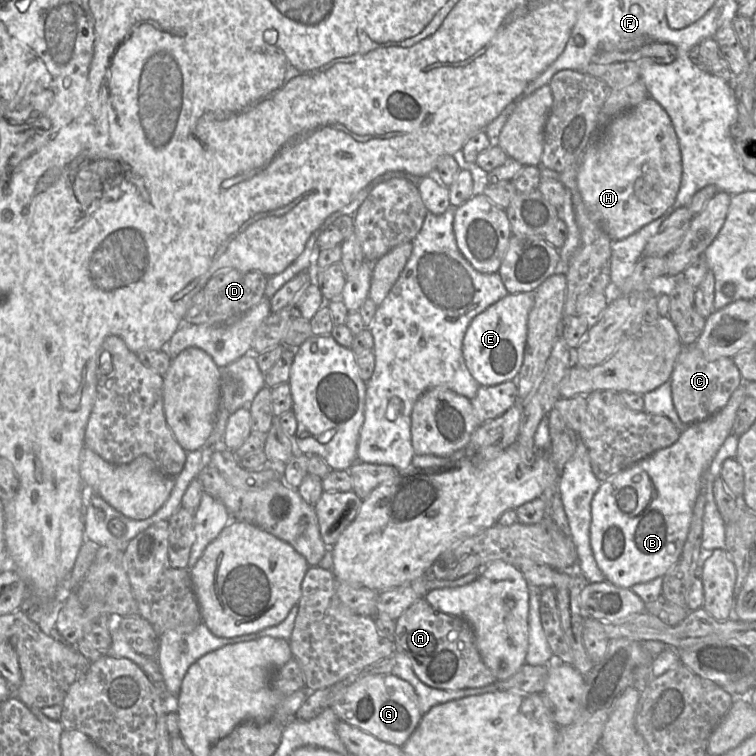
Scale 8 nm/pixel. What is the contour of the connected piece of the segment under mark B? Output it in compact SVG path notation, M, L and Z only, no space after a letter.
M742 384L728 403L709 418L687 425L678 440L601 482L591 501L590 544L606 581L623 588L648 582L664 574L679 558L690 528L693 508L702 479L717 451L731 434L737 410L747 397Z

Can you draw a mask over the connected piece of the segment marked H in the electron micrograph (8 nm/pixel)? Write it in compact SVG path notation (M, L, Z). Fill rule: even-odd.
M648 96L646 99L627 112L618 115L601 129L597 128L597 131L594 132L592 139L589 141L581 156L577 174L578 189L581 193L584 203L586 204L593 218L601 225L603 230L607 233L612 241L624 239L638 231L643 226L661 217L674 204L680 188L681 179L681 151L674 126L665 109L651 96Z

